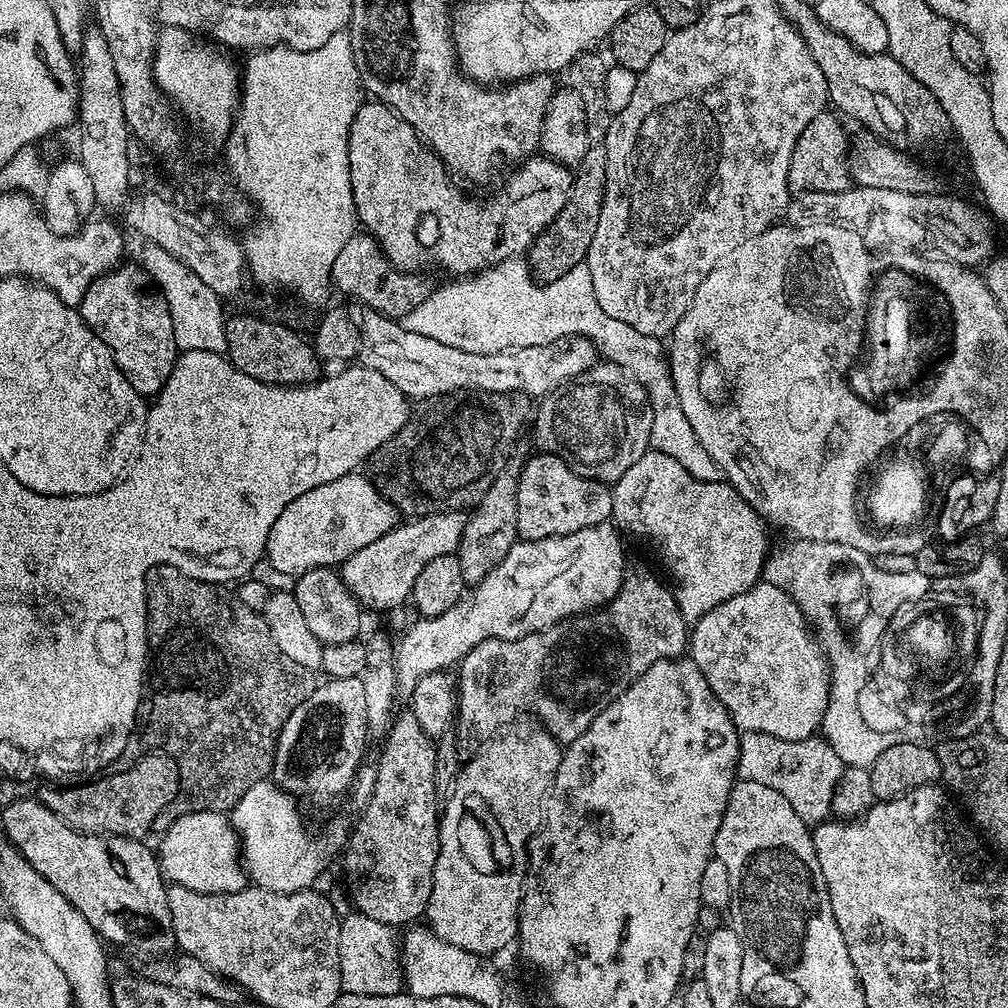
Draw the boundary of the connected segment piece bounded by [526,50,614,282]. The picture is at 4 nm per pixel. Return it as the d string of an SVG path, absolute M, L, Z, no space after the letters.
M593 50L574 58L574 62L566 70L567 83L582 98L582 106L586 106L586 122L588 133L593 144L586 150L586 158L575 165L572 182L572 198L562 206L558 218L542 230L540 237L532 243L526 253L528 267L533 277L540 282L560 280L562 274L574 270L574 266L585 263L590 242L594 242L594 230L598 230L598 214L602 214L602 202L606 190L606 134L612 125L614 113L606 106L606 74L609 61L600 57L599 51Z

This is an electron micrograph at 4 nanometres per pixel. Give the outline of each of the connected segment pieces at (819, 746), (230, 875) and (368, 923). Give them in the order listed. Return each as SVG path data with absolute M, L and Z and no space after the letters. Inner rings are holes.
M762 732L741 735L737 775L778 790L794 804L795 812L809 823L823 823L831 815L833 792L843 769L837 751L823 737L786 740Z
M188 812L185 816L175 817L171 822L173 824L165 830L158 847L160 871L164 873L165 881L199 892L237 892L245 888L246 869L242 863L242 845L231 819L225 813Z
M351 911L340 921L339 974L341 989L354 994L398 993L403 989L402 942L393 925L375 922L368 915Z

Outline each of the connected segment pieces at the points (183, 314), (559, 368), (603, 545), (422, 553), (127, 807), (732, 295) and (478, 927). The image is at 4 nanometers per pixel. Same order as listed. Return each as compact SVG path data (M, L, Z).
M146 248L141 258L141 267L153 283L158 284L164 300L168 303L171 322L174 327L175 344L179 351L190 349L204 349L207 346L216 350L226 346L225 326L226 315L222 310L221 297L214 294L189 267L168 251L159 248Z
M369 311L364 321L359 321L360 354L359 363L365 368L378 370L382 378L390 378L402 394L413 401L428 402L431 396L448 398L452 392L464 392L469 388L472 392L492 392L491 394L513 394L525 392L528 396L543 398L560 391L572 383L583 372L593 368L598 363L598 349L585 336L566 336L555 340L546 346L522 346L507 348L494 354L470 354L466 350L458 350L454 346L446 346L446 342L434 342L434 338L426 338L426 334L414 334L414 330L406 330L403 323L395 319L381 316L378 312Z
M611 523L595 524L578 530L574 534L555 536L545 540L520 540L515 543L504 558L494 566L483 581L471 589L467 598L461 599L446 614L417 619L417 624L408 628L408 633L401 638L396 649L396 686L401 693L410 694L420 678L441 670L452 670L459 665L478 642L490 638L513 640L526 634L543 632L544 629L561 624L563 620L583 617L593 610L611 605L620 589L626 583L624 568L624 544L620 541L621 533Z
M429 512L427 516L418 516L407 522L397 523L382 538L374 538L370 546L362 546L349 560L339 565L340 577L345 586L361 605L372 608L396 608L399 604L408 604L414 582L418 574L434 558L451 556L462 542L466 516L458 512Z
M167 754L144 756L133 768L125 772L112 772L97 775L89 784L76 784L73 788L39 789L38 799L58 818L62 818L76 832L86 832L89 836L128 836L131 840L144 840L151 830L152 823L160 816L160 811L167 809L181 795L180 768L174 758Z
M796 222L788 223L789 225L784 223L777 223L762 234L742 242L738 250L734 250L721 264L714 266L714 270L710 270L710 274L702 278L702 286L698 286L686 314L682 314L678 326L673 330L670 337L672 343L670 363L674 386L682 402L682 410L686 410L686 418L690 418L690 426L694 426L694 434L698 434L698 442L706 446L710 458L714 458L714 462L718 462L718 466L724 471L727 483L736 488L738 494L742 494L742 498L746 498L748 505L764 517L765 521L773 525L776 523L778 527L793 532L791 535L801 540L842 542L846 546L854 546L872 556L883 552L908 552L910 545L903 538L898 541L873 538L862 531L861 517L852 507L854 484L859 481L860 476L869 471L868 466L882 452L887 453L915 426L918 410L917 401L912 399L902 412L895 412L892 415L892 424L890 424L888 416L893 413L872 412L872 406L854 391L848 377L854 368L852 363L856 359L857 361L861 359L866 348L866 321L874 277L878 272L877 257L875 255L872 257L872 252L868 249L871 247L855 227L835 222Z
M539 730L533 734L529 740L519 740L516 736L508 736L505 740L501 738L493 739L491 742L483 745L475 753L472 761L465 763L457 774L456 779L447 793L448 801L443 801L442 815L440 817L440 849L438 858L434 866L434 878L432 879L432 889L430 890L430 902L426 913L427 923L432 932L438 938L450 942L450 946L458 946L462 950L470 950L479 956L491 957L492 952L500 952L508 943L515 941L518 936L520 926L520 902L524 895L524 886L526 883L526 873L528 870L528 845L532 843L532 837L540 831L541 823L546 811L546 801L548 793L552 790L552 783L556 777L556 771L560 765L562 755L562 744L551 732Z

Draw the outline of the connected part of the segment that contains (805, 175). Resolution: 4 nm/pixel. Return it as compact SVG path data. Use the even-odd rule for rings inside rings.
M822 111L814 118L814 122L810 122L810 126L806 126L806 130L802 130L802 134L798 134L798 142L794 142L794 154L790 154L788 175L788 187L793 193L841 192L850 186L850 139L848 140L844 133L839 119L841 120L841 117L835 111Z

